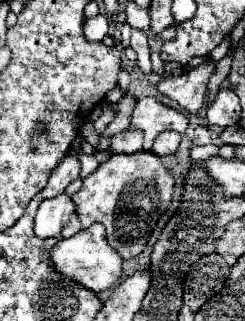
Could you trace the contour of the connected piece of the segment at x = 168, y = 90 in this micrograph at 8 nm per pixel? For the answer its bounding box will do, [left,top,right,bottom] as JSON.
[159,56,217,112]

